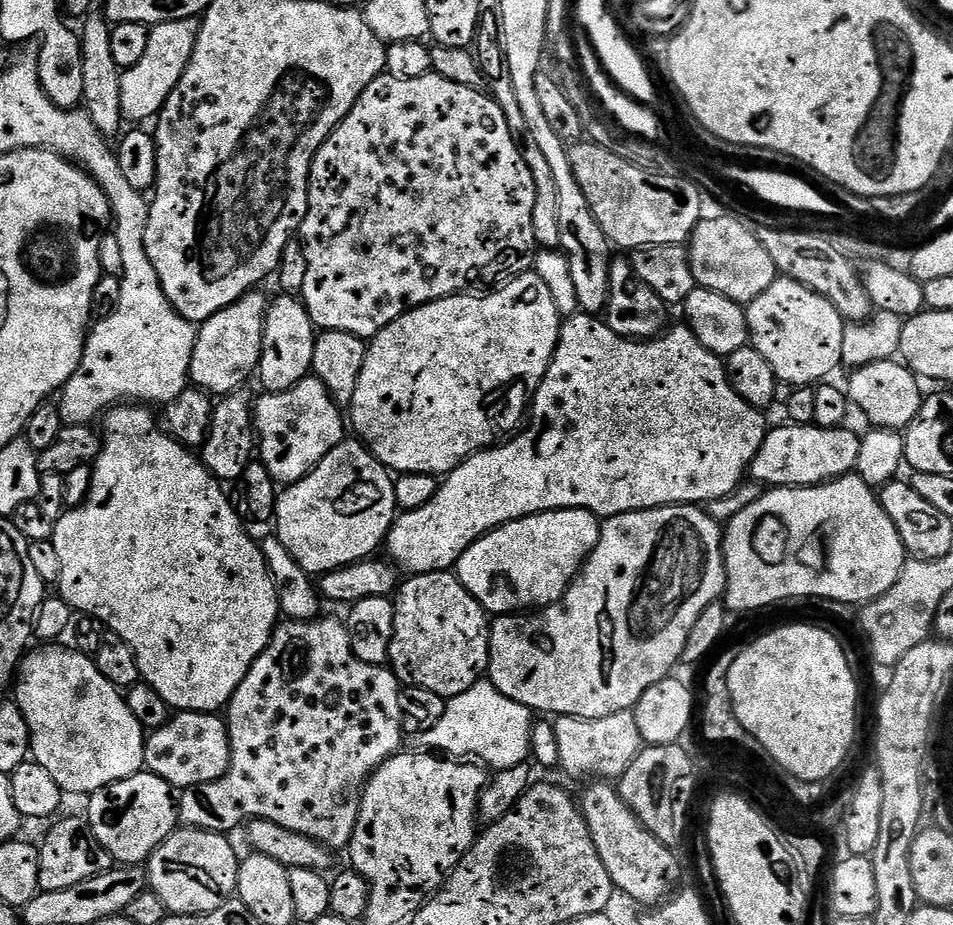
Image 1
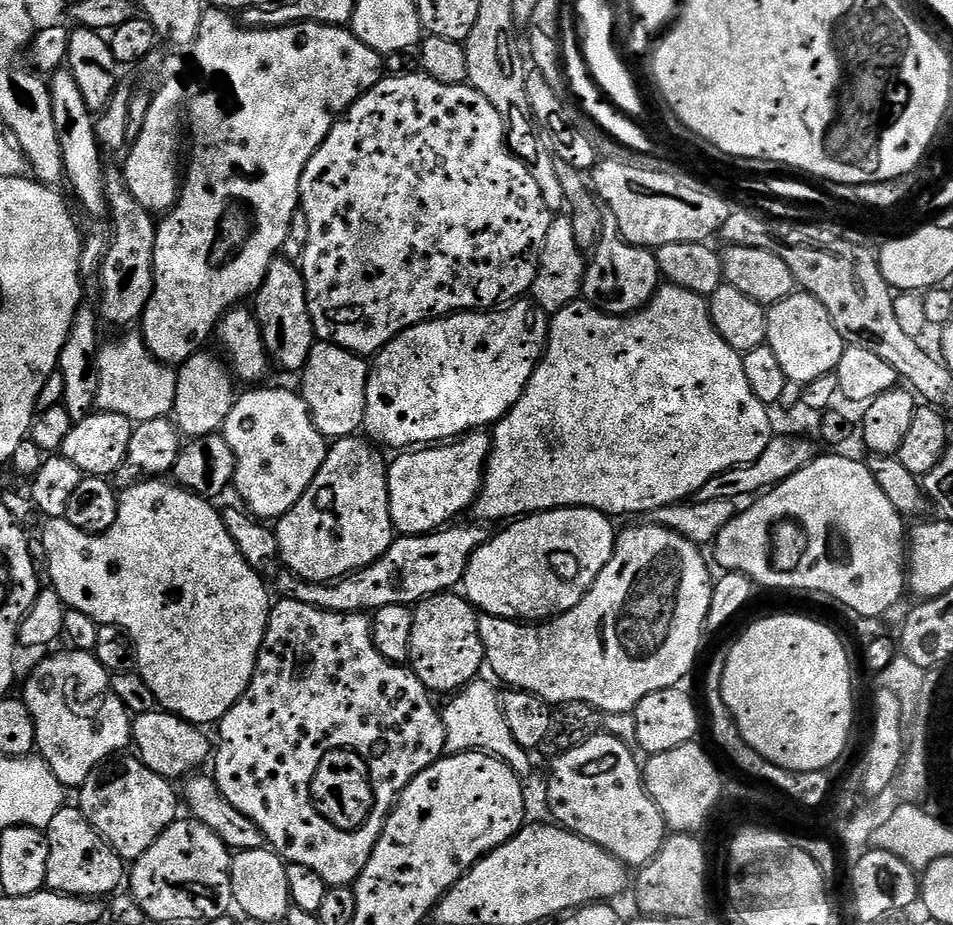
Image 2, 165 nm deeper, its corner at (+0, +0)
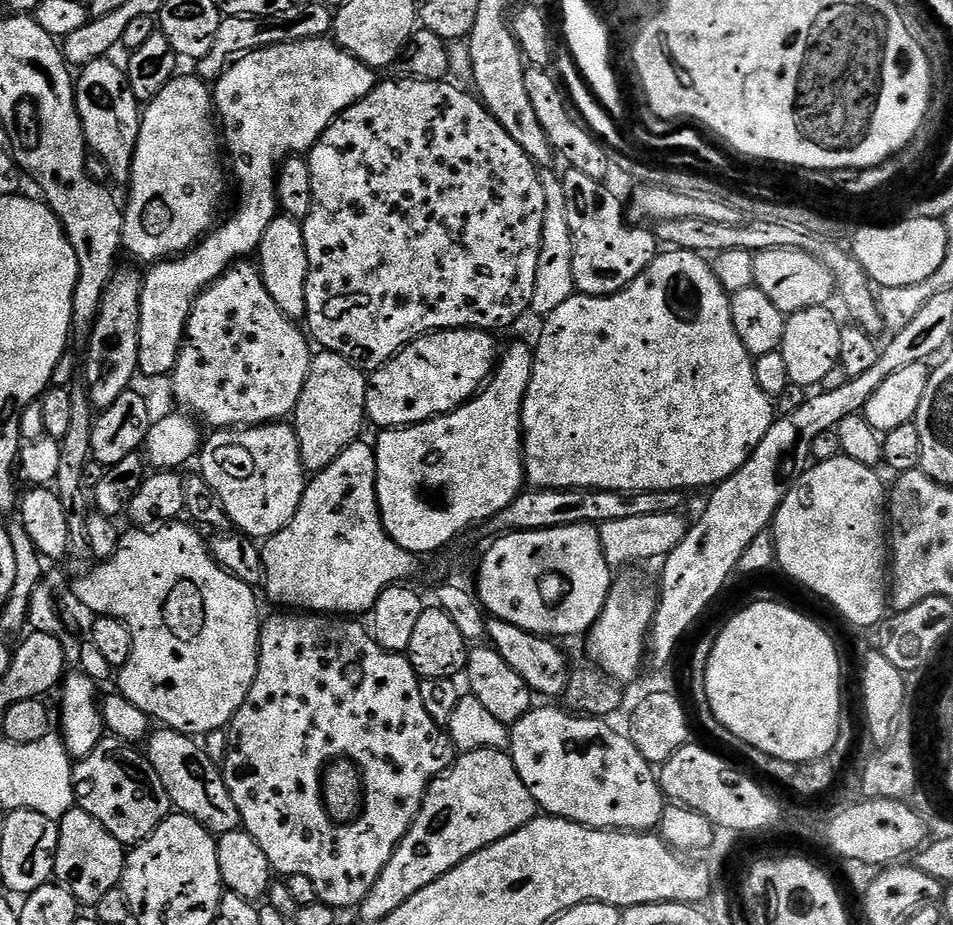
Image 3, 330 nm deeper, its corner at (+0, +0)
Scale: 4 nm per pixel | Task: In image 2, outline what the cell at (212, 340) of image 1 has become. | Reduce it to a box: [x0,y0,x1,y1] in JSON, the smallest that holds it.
[171,350,238,438]

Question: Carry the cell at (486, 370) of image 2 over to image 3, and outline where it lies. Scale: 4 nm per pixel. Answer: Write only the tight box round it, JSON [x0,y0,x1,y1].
[366,328,498,429]

